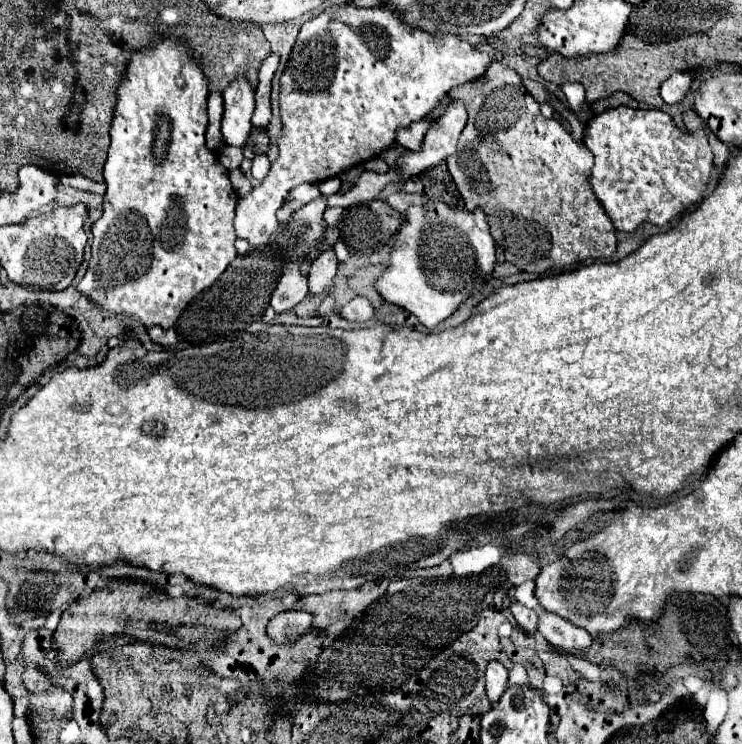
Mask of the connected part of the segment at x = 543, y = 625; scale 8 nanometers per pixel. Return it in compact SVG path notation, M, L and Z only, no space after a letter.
M541 613L539 615L539 633L555 647L561 647L565 651L581 651L587 649L593 641L593 637L585 631L575 627L573 623L565 621L563 617L555 613Z

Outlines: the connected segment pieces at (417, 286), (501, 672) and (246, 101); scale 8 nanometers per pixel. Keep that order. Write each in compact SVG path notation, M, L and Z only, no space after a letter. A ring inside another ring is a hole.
M427 199L423 205L411 205L407 209L405 223L401 223L389 255L389 265L375 281L375 289L387 303L409 311L425 327L433 329L471 295L469 287L473 291L481 287L493 267L495 241L485 213L481 209L467 211L459 205Z
M491 661L485 671L485 687L487 687L487 697L495 703L507 689L507 669L499 661Z
M237 75L223 91L225 113L223 113L223 141L227 145L243 147L253 125L251 115L255 109L255 89L245 75Z

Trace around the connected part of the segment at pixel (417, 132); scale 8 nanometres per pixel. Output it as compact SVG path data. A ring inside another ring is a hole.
M415 121L415 123L407 125L407 127L401 127L397 131L397 137L395 137L397 145L401 145L401 147L405 147L409 151L421 149L421 143L423 143L423 137L425 137L429 125L431 125L429 121Z

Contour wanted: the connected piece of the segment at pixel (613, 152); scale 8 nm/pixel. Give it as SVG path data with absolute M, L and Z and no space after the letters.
M611 107L587 121L583 141L595 155L591 187L619 231L633 231L643 221L661 227L705 195L713 167L707 135L703 129L679 133L663 111Z

